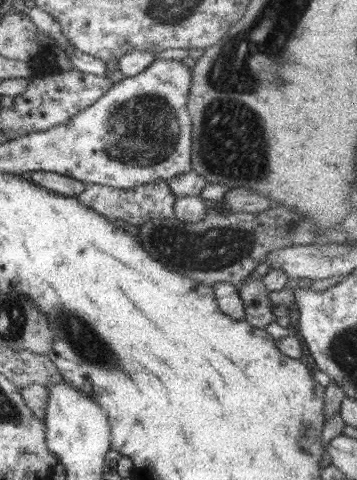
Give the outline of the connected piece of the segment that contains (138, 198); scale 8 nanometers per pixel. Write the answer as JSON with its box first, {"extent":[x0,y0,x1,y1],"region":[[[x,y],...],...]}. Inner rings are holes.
{"extent":[75,180,175,226],"region":[[[154,180],[153,182],[143,183],[136,188],[123,190],[121,188],[111,188],[100,184],[85,183],[85,190],[81,195],[75,197],[81,204],[85,204],[87,208],[91,208],[93,212],[101,214],[112,221],[125,220],[127,224],[139,226],[145,224],[152,218],[171,218],[174,217],[173,204],[175,203],[175,195],[165,180]]]}

